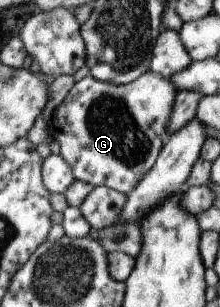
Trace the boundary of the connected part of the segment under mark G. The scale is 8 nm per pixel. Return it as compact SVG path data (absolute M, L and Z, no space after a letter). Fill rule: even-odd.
M150 71L144 72L129 84L111 84L95 80L91 75L74 83L68 96L53 113L50 137L60 146L60 158L70 166L74 181L105 187L124 195L134 189L154 165L156 156L166 138L166 122L177 94L168 78Z

